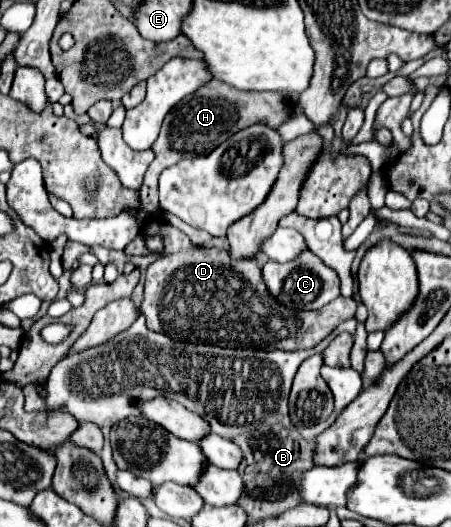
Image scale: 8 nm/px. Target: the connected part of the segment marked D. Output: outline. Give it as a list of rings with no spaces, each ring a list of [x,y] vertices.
[[[173,226],[139,230],[135,240],[125,246],[125,254],[153,254],[145,244],[151,234],[161,236],[163,258],[147,268],[141,312],[147,318],[147,328],[155,332],[163,332],[175,340],[233,348],[301,350],[313,348],[327,338],[337,324],[355,316],[355,300],[343,296],[319,308],[319,312],[291,312],[291,308],[283,308],[267,292],[257,260],[231,260],[229,252],[223,248],[199,248],[191,244],[183,232],[175,234]]]

